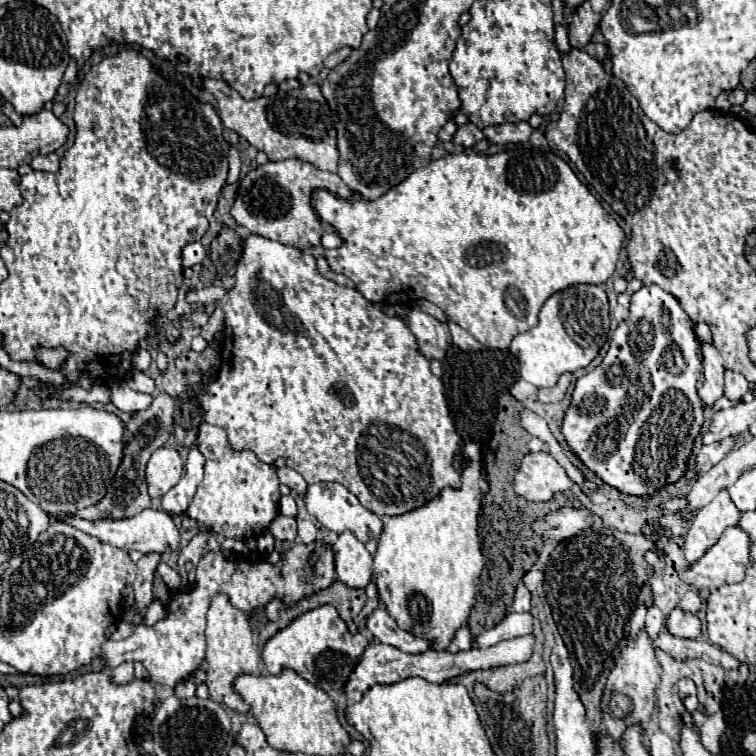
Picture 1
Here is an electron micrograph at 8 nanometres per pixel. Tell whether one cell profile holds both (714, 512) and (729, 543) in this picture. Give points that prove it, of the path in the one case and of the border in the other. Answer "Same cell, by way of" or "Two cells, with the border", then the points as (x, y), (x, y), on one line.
Two cells, with the border (689, 567), (696, 564), (718, 542), (726, 528), (739, 525)

